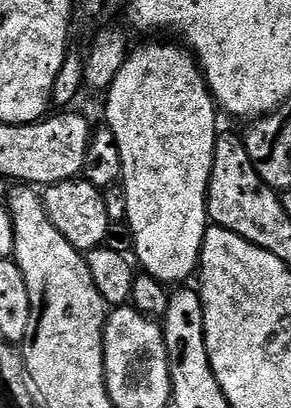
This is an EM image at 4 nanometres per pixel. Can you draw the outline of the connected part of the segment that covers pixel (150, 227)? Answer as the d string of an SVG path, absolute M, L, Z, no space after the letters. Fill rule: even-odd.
M146 43L135 51L133 48L127 54L120 73L116 73L116 81L112 81L104 95L104 123L112 129L120 149L120 183L126 189L128 201L126 223L130 236L134 238L132 255L145 274L167 285L185 284L182 282L193 271L195 274L199 270L202 242L208 226L206 194L212 173L212 157L220 134L219 112L202 75L202 68L185 46L175 43Z

